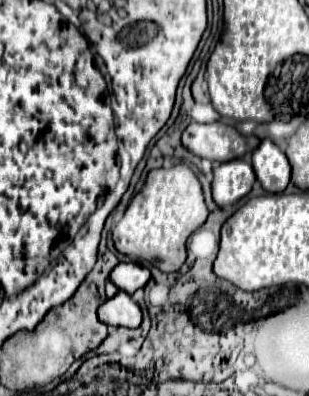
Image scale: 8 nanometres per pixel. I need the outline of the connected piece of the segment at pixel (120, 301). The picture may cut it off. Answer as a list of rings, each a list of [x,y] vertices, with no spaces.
[[[120,290],[114,298],[106,300],[98,308],[98,318],[108,326],[138,328],[142,322],[142,312],[140,306],[130,298],[130,294]]]

